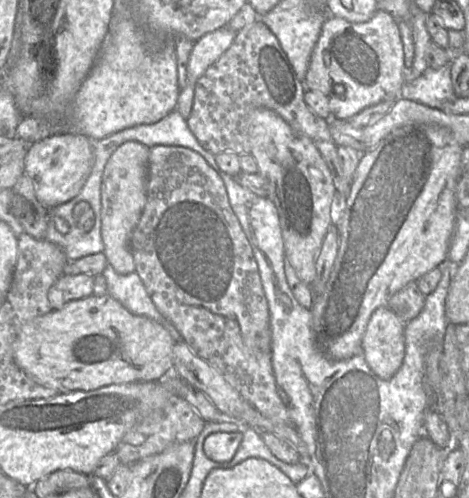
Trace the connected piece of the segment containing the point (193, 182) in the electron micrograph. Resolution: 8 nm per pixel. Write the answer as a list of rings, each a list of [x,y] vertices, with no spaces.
[[[156,145],[150,148],[148,161],[147,202],[141,218],[133,230],[129,247],[135,263],[135,272],[140,276],[147,294],[156,306],[157,310],[171,322],[180,333],[182,340],[190,349],[209,365],[218,370],[223,378],[239,394],[257,409],[263,416],[272,421],[291,424],[287,406],[280,399],[277,384],[271,366],[271,354],[269,350],[259,348],[259,336],[261,332],[269,328],[269,311],[267,300],[262,288],[258,266],[253,255],[251,245],[233,212],[227,190],[219,174],[207,163],[199,153],[182,146]]]

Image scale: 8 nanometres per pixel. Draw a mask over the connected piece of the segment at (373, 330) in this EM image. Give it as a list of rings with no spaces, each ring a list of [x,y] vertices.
[[[379,307],[369,319],[361,346],[361,355],[373,373],[381,379],[391,378],[401,367],[405,356],[404,324],[390,309]]]

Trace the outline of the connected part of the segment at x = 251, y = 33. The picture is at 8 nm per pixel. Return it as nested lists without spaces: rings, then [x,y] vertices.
[[[258,18],[237,32],[231,46],[197,80],[187,124],[201,146],[214,156],[222,152],[250,154],[250,114],[258,108],[274,111],[295,131],[310,138],[321,153],[336,190],[335,211],[338,211],[349,193],[350,184],[343,175],[329,121],[317,116],[307,106],[305,90],[277,37]]]

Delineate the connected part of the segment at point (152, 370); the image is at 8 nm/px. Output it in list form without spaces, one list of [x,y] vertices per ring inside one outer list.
[[[109,294],[72,300],[59,310],[36,317],[20,330],[13,343],[16,364],[37,383],[58,393],[90,391],[111,384],[155,381],[173,371],[175,340],[159,322],[131,313]]]

